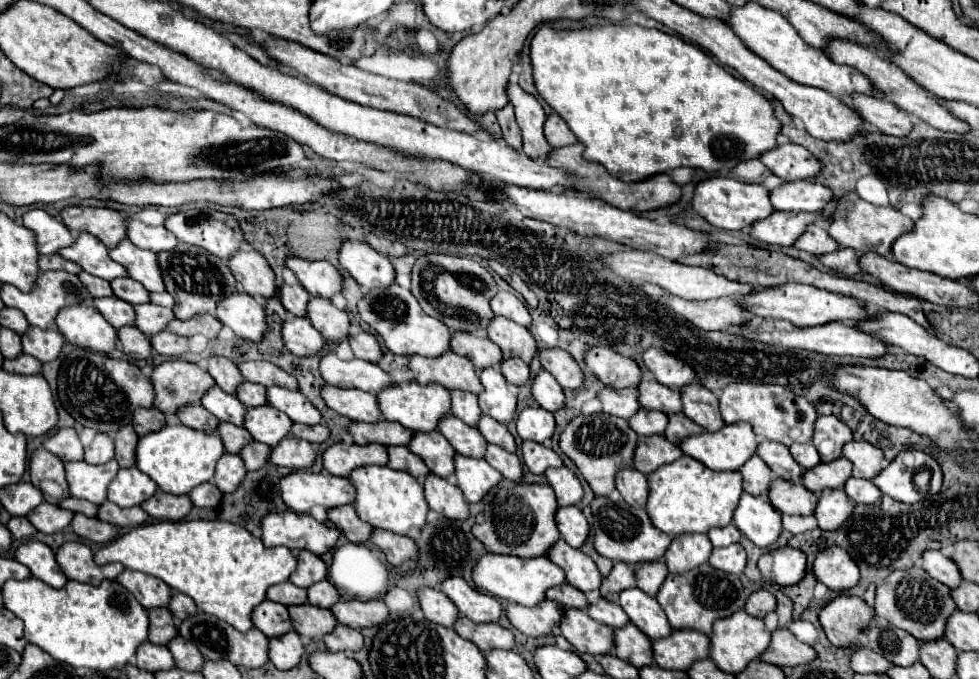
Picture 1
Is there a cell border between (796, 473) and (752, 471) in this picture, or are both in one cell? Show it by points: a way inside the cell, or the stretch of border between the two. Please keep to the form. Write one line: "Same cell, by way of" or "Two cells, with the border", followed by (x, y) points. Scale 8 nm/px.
Two cells, with the border (756, 456), (761, 457), (761, 459), (765, 461), (767, 465), (769, 465), (771, 471), (773, 472), (773, 475), (776, 478)

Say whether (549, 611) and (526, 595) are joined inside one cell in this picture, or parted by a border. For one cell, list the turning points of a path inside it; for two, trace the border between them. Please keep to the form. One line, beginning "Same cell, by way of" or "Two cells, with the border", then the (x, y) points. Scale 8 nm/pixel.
Two cells, with the border (510, 602), (518, 603), (525, 607), (537, 608), (547, 599)

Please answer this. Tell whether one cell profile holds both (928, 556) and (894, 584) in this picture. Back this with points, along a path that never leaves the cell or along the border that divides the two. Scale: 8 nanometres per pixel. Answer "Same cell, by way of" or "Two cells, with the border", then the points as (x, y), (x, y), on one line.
Two cells, with the border (921, 565), (922, 568), (925, 568), (925, 571), (929, 572), (933, 579), (948, 585), (952, 590)

